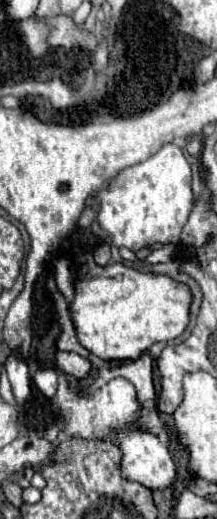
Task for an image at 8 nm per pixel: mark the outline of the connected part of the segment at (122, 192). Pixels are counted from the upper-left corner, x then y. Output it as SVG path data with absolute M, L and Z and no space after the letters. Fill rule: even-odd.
M167 143L159 149L159 153L151 155L147 161L123 169L105 189L97 193L99 197L99 225L113 237L117 247L127 247L131 251L139 251L141 247L153 243L175 243L175 229L183 229L187 217L191 213L191 167L181 151L181 147Z

